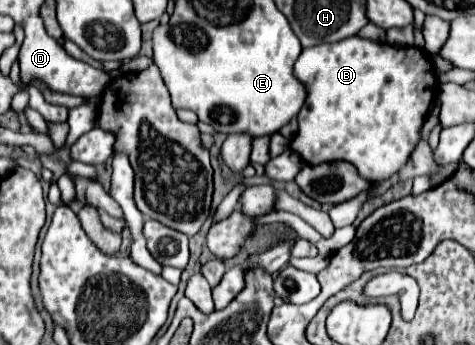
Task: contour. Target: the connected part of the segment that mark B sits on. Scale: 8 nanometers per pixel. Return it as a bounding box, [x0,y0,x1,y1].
[290,35,438,183]

